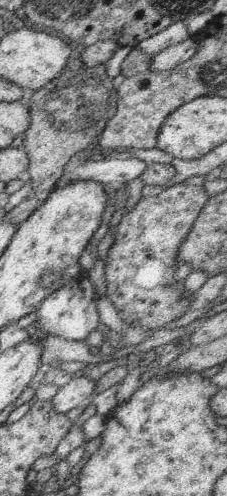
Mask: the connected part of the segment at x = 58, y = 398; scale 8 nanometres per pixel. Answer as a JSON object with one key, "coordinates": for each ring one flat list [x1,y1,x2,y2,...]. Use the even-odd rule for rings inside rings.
{"coordinates":[[89,377,72,378,67,385,60,387,52,399,52,409,57,414,67,414,84,405,85,399,94,393,96,383]]}

